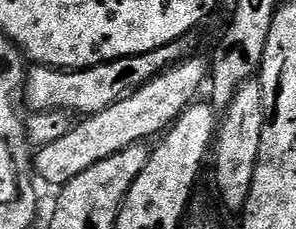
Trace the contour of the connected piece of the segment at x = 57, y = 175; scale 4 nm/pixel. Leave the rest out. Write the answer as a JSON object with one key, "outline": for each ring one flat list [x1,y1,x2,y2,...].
{"outline":[[192,56,184,58,178,66,172,66,164,74,158,74,145,88,133,92,125,100,117,100,105,112,88,114,76,121,71,130,61,140,53,140,53,144,38,147,33,154,33,170,54,188,62,188,69,184,81,172,93,168,93,164,101,164,101,160,109,160,109,156,117,156,117,152,125,152,125,148,146,143,147,138,162,135,174,126,183,111,200,97,199,89,204,89,209,78,208,59]]}

